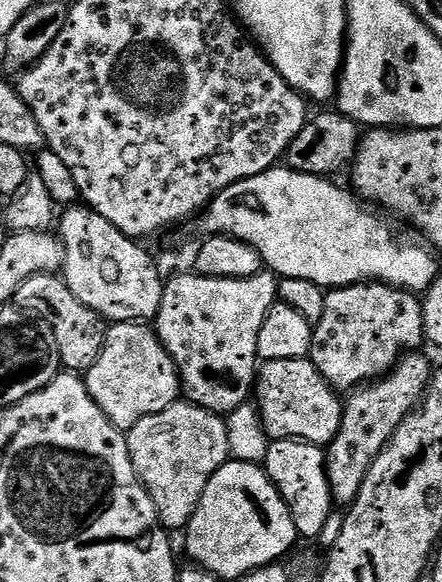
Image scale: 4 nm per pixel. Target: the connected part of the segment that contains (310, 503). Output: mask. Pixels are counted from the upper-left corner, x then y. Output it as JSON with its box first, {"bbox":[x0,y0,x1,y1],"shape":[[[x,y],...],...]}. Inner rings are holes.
{"bbox":[265,440,333,538],"shape":[[[271,440],[265,471],[281,494],[285,506],[289,506],[293,526],[297,526],[300,537],[318,538],[325,530],[325,522],[329,522],[329,514],[333,510],[324,449],[317,444],[306,444],[304,440]]]}

